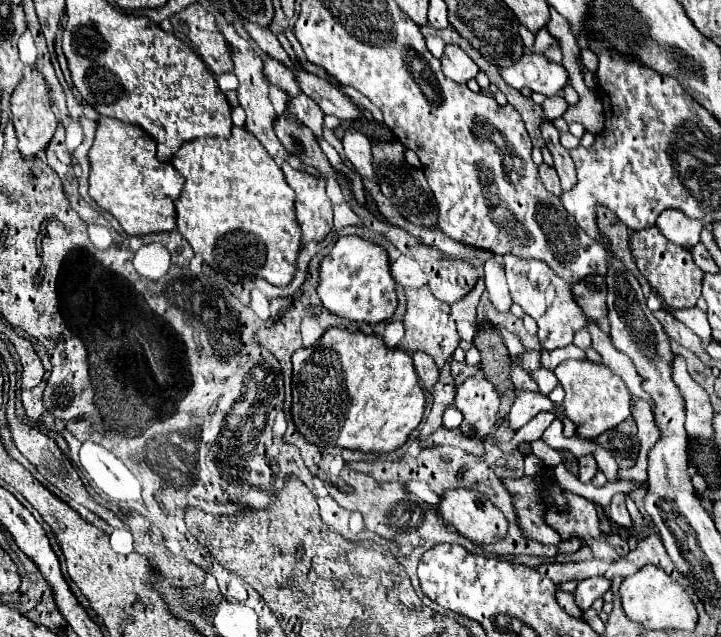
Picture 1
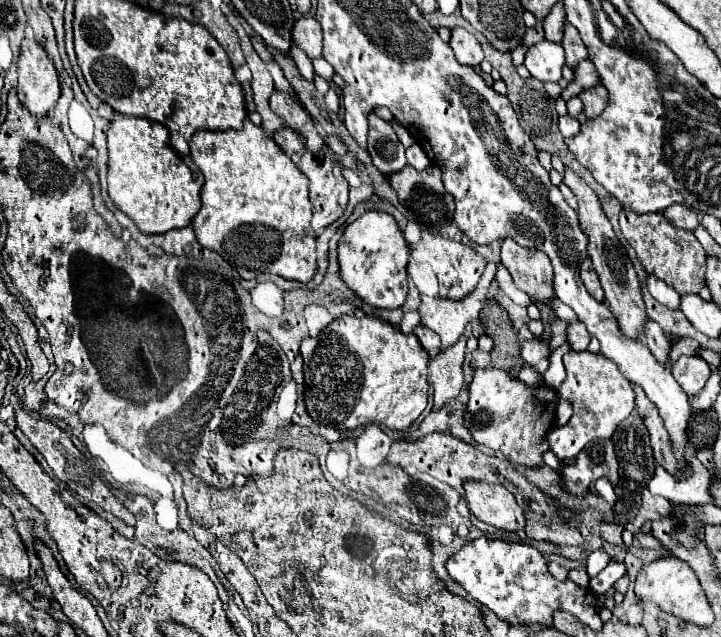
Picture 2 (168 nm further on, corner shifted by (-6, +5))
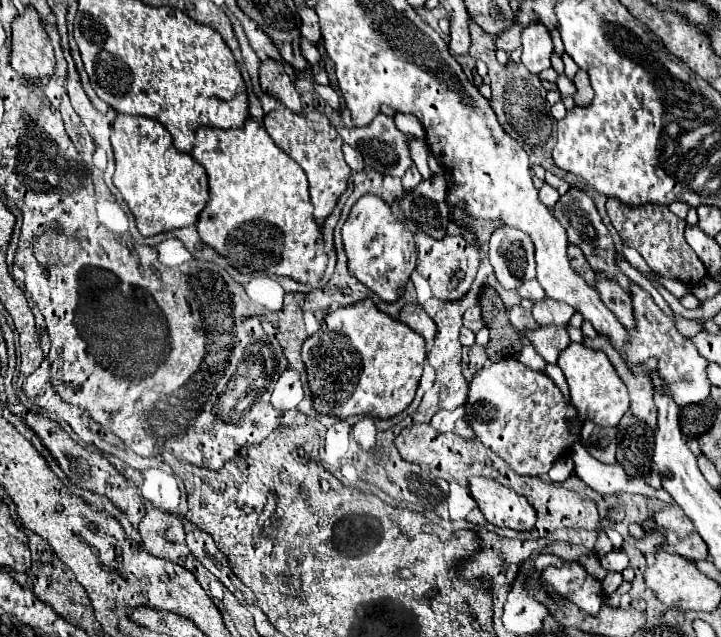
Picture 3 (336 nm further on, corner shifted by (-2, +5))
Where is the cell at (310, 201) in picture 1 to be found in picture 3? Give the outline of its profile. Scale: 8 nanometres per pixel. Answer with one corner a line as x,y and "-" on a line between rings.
278,107
270,115
264,117
264,129
268,135
274,139
274,143
286,151
288,155
304,169
308,181
310,181
310,199
314,205
314,219
324,221
336,207
338,197
346,191
348,177
350,177
350,167
344,161
342,153
342,139
334,125
326,119
326,115
314,111
314,113
302,113
294,115
286,107

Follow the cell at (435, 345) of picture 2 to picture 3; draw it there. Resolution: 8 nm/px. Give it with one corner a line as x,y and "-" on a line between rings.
404,305
400,311
400,321
412,327
416,333
420,333
426,341
432,341
436,335
434,321
418,305

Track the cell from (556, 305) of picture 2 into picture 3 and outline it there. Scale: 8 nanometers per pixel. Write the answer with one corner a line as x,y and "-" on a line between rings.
536,279
524,283
524,285
518,289
518,295
520,295
522,299
532,301
532,303
538,303
538,301
544,301
544,299
546,299
546,293
544,293
544,289
536,283

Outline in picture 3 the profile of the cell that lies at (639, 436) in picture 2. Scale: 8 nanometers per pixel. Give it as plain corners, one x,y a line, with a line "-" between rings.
626,413
618,423
618,449
616,461
624,471
634,477
646,477
652,469
652,451
654,451
654,433
646,423
634,419
632,413

